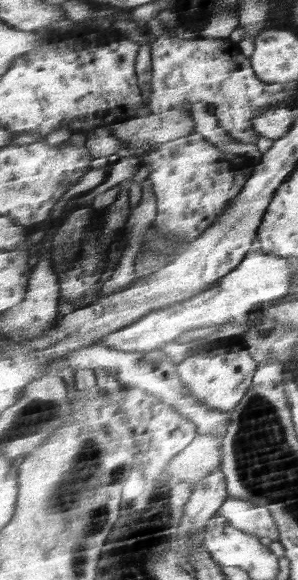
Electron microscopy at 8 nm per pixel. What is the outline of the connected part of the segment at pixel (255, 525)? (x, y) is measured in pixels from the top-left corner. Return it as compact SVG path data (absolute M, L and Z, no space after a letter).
M229 497L218 514L224 516L236 528L260 538L267 536L274 541L280 541L282 538L276 516L269 505L256 505L248 500Z

